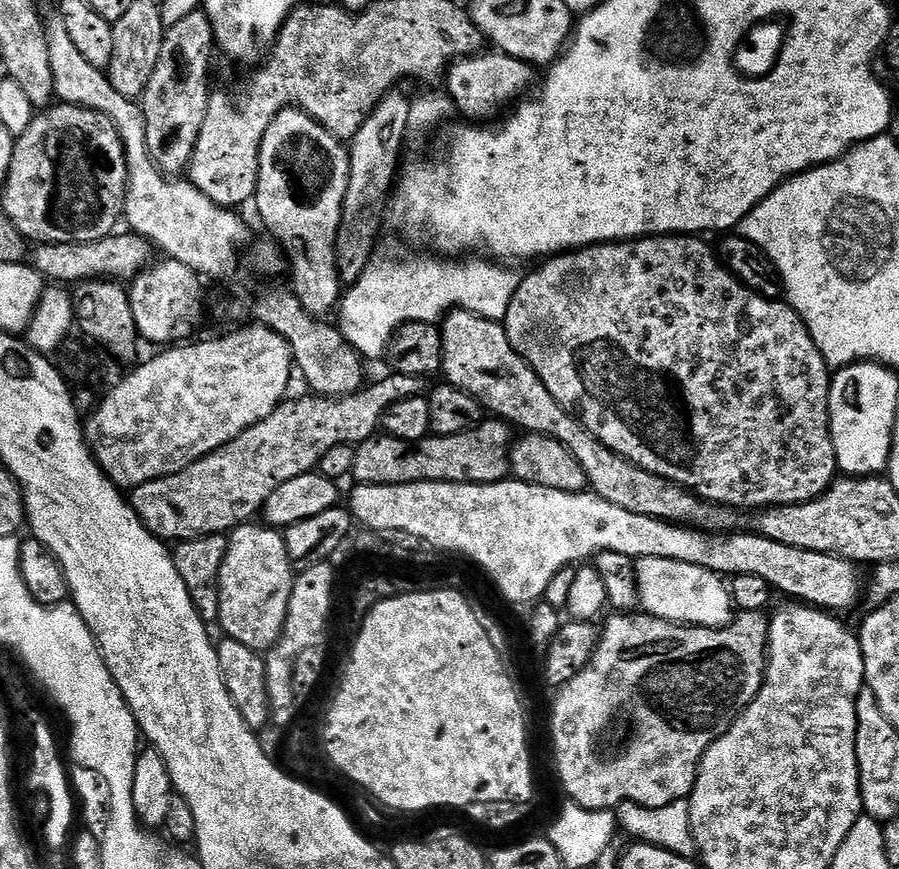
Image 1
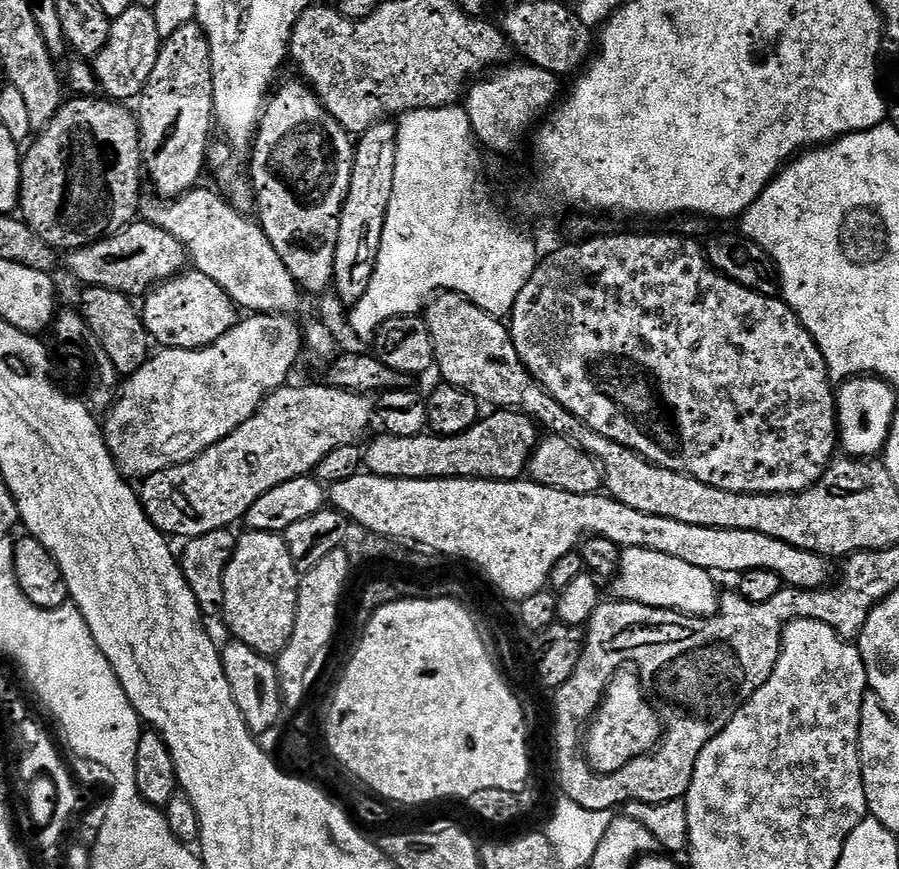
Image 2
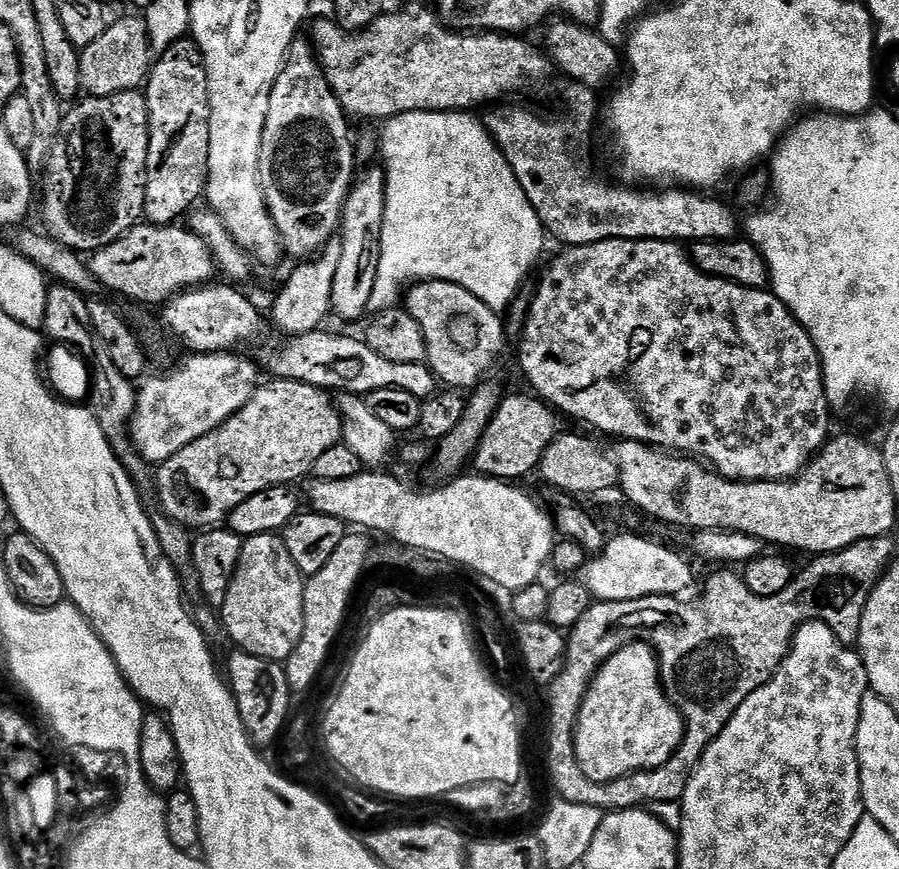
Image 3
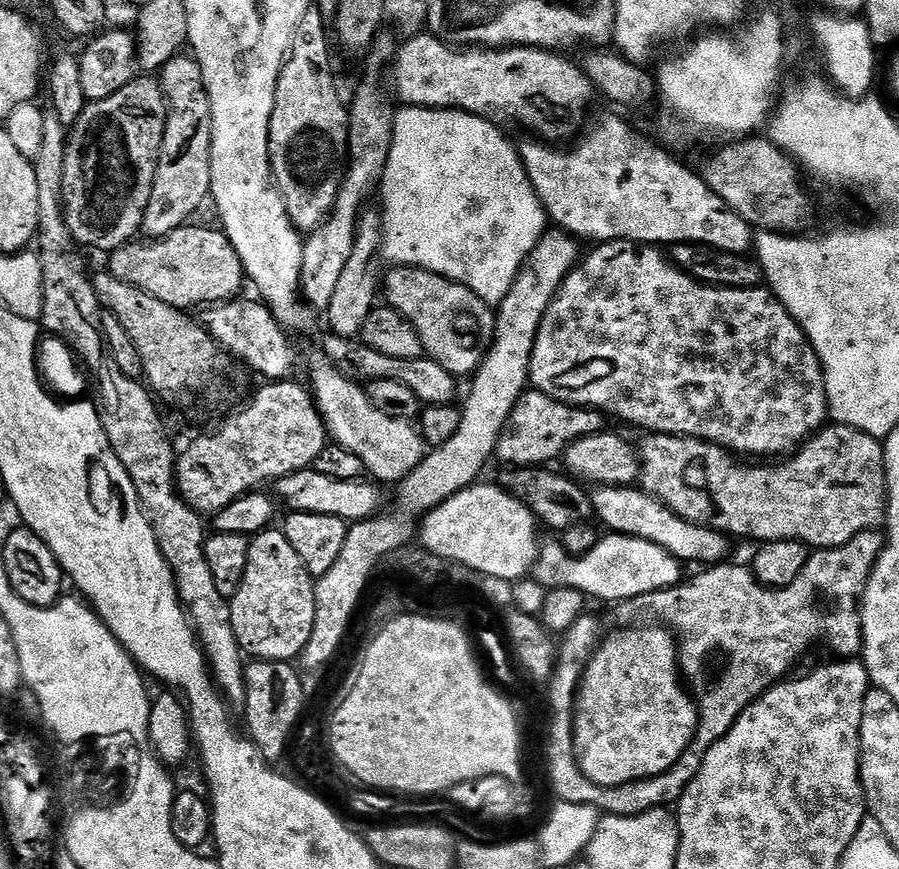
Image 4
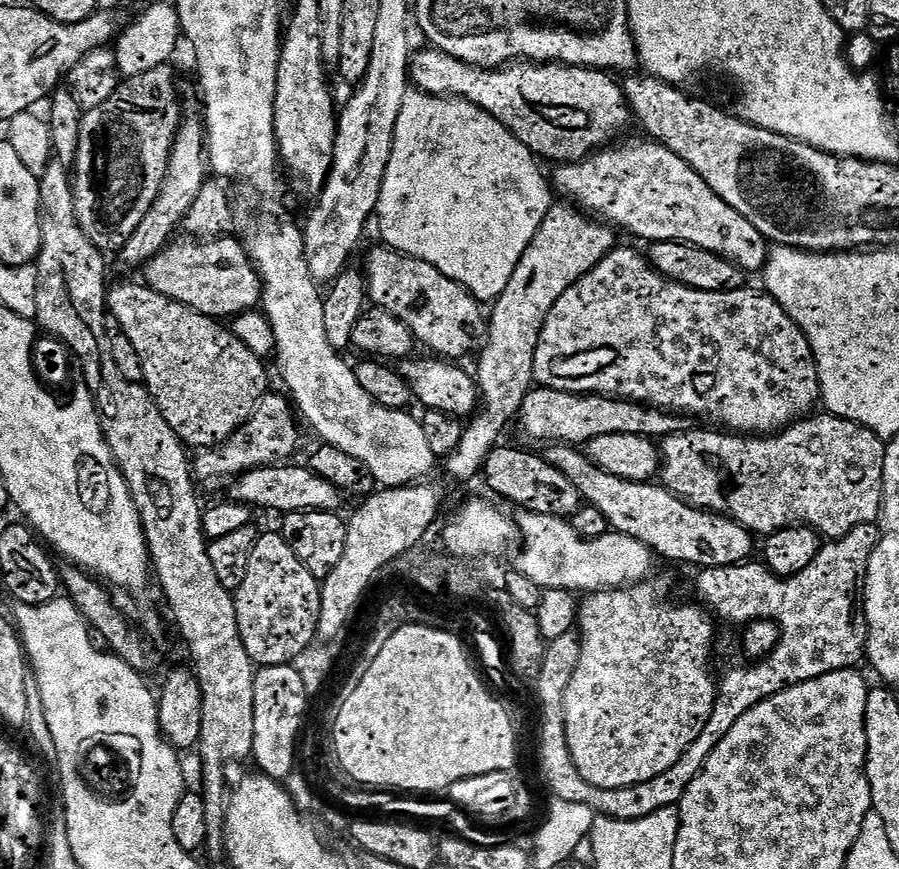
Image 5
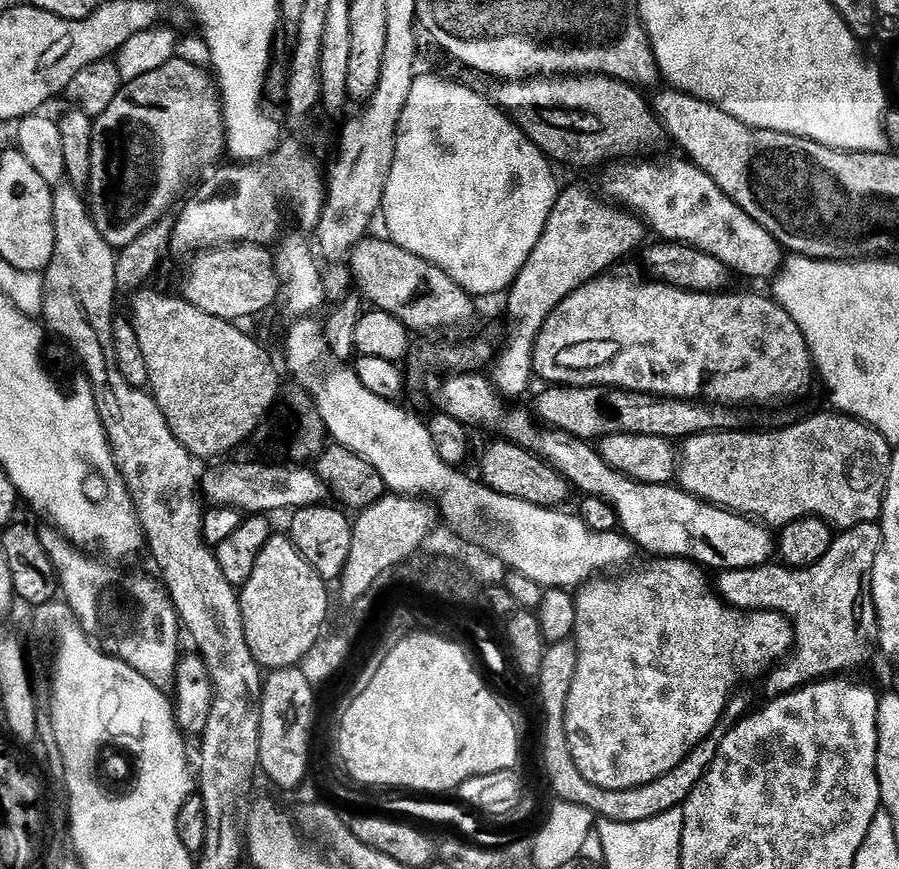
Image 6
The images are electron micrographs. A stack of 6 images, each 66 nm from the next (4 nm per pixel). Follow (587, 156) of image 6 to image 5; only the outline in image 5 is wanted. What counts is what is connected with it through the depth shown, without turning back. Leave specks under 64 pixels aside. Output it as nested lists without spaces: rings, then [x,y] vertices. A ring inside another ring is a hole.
[[[425,47],[425,52],[417,51],[410,65],[410,80],[417,89],[427,90],[442,96],[457,96],[468,100],[474,106],[486,110],[498,122],[502,122],[541,161],[553,160],[553,165],[576,164],[594,152],[607,148],[625,135],[628,123],[633,123],[634,115],[628,107],[623,87],[615,84],[609,73],[598,68],[573,68],[571,64],[551,62],[513,62],[499,68],[482,68],[478,64],[467,64],[465,60],[454,58],[441,52],[439,48]]]

